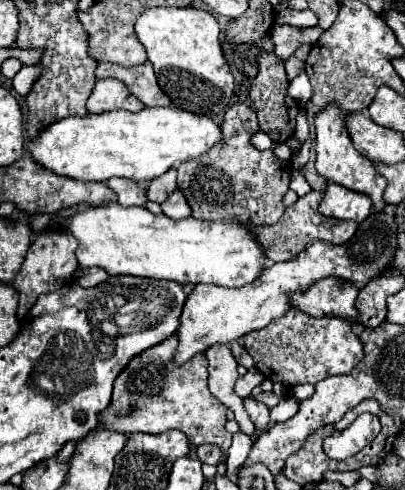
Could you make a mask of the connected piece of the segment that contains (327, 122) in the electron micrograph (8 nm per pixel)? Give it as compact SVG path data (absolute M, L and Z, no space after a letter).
M327 108L327 110L317 114L317 118L315 118L315 132L317 132L317 138L315 138L315 150L317 150L315 168L329 182L341 184L341 186L345 186L353 192L361 192L361 194L369 196L371 202L373 202L373 210L383 212L385 206L387 206L385 200L383 200L383 190L385 190L387 182L381 174L375 172L375 164L369 158L361 156L353 148L353 142L347 134L347 128L345 128L343 122L345 122L345 114L339 108Z

